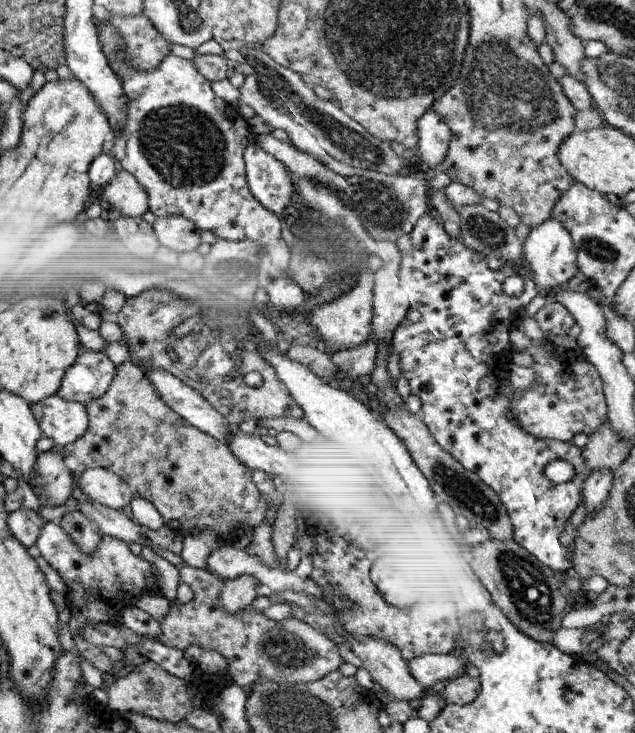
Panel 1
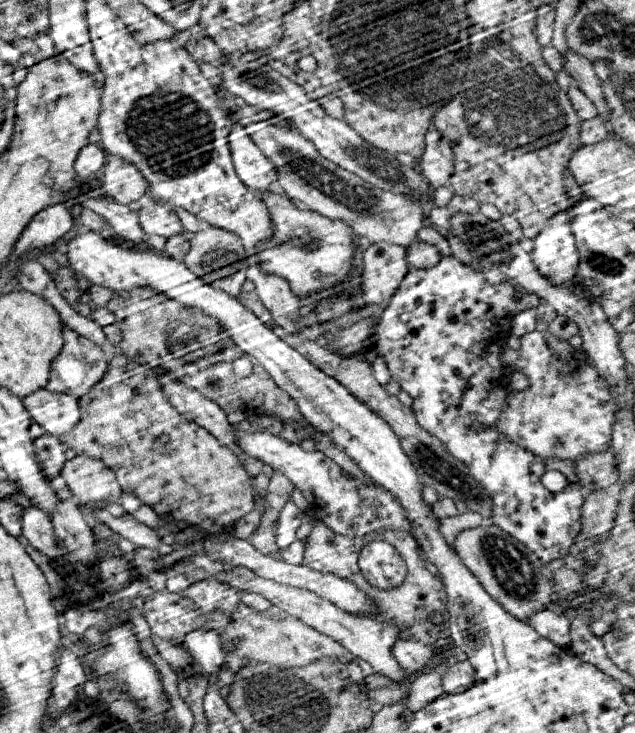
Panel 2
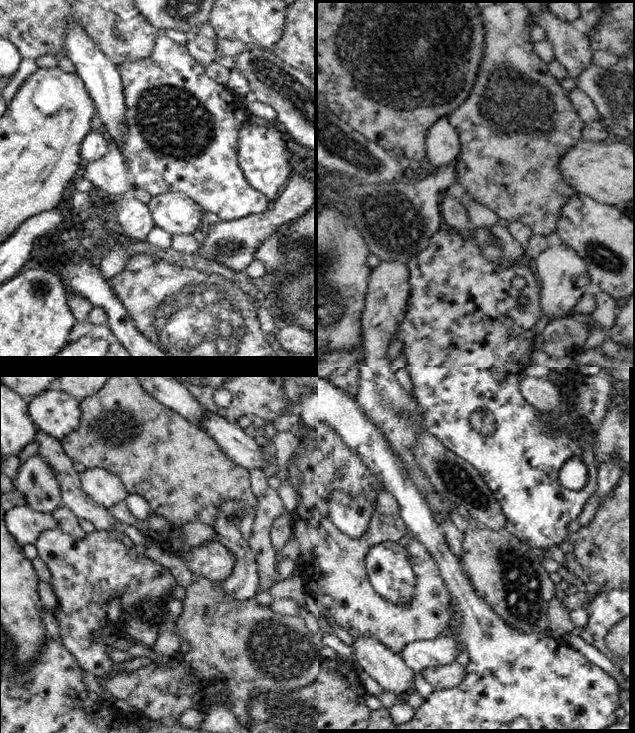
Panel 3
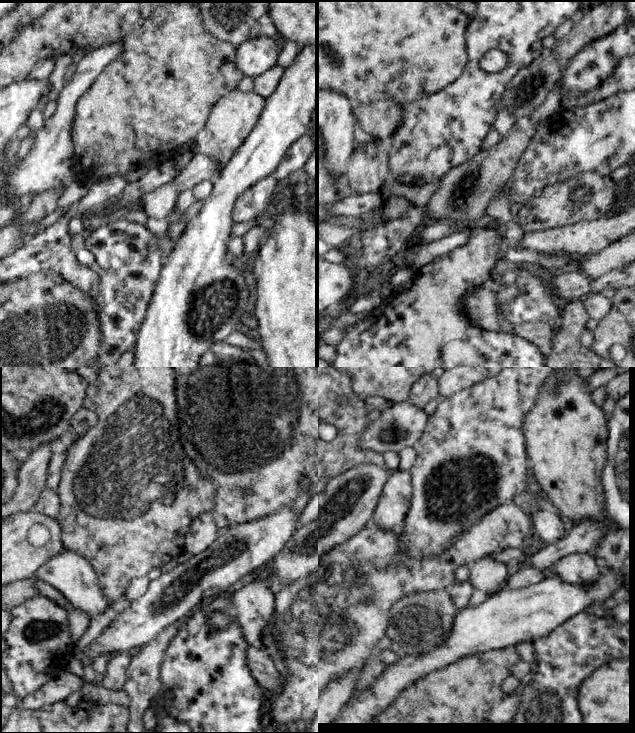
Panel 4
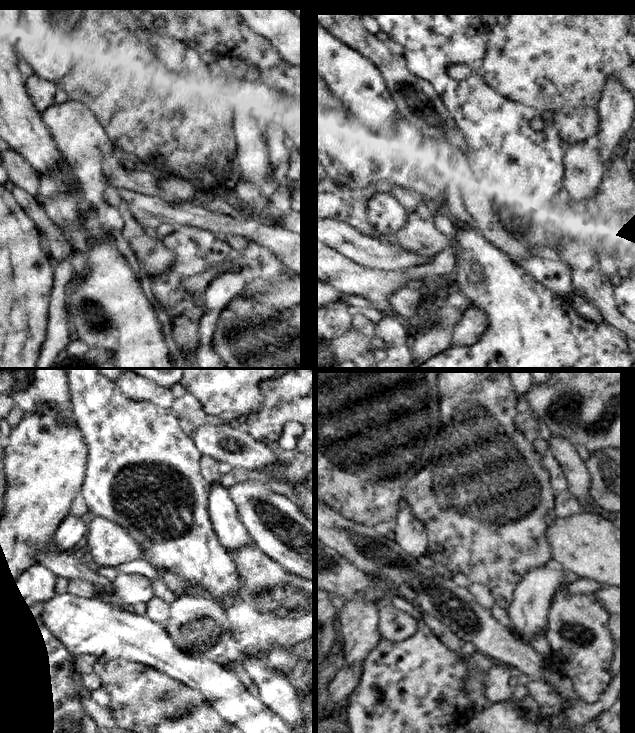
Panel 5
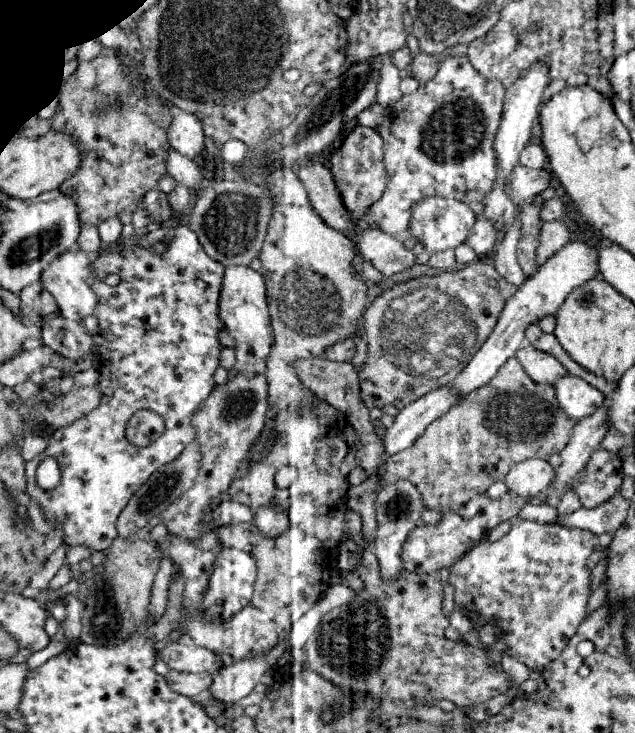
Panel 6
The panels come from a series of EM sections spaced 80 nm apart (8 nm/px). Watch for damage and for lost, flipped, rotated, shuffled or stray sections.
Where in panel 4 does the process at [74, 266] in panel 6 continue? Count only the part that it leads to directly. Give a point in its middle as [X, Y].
[75, 578]

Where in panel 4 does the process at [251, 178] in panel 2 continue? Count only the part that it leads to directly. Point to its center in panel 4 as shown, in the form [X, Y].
[395, 502]

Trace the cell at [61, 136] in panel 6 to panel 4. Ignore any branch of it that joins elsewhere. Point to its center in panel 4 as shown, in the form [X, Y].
[12, 551]

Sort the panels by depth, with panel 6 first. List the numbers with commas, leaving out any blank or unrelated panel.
6, 3, 1, 2, 5, 4

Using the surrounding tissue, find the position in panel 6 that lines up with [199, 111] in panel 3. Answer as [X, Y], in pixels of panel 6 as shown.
[431, 122]

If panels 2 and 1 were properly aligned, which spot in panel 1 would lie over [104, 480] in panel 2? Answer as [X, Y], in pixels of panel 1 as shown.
[112, 491]

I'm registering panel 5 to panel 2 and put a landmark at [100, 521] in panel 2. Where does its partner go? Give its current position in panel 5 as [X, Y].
[91, 166]

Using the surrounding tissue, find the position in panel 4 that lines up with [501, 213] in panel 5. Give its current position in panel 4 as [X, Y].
[461, 201]

